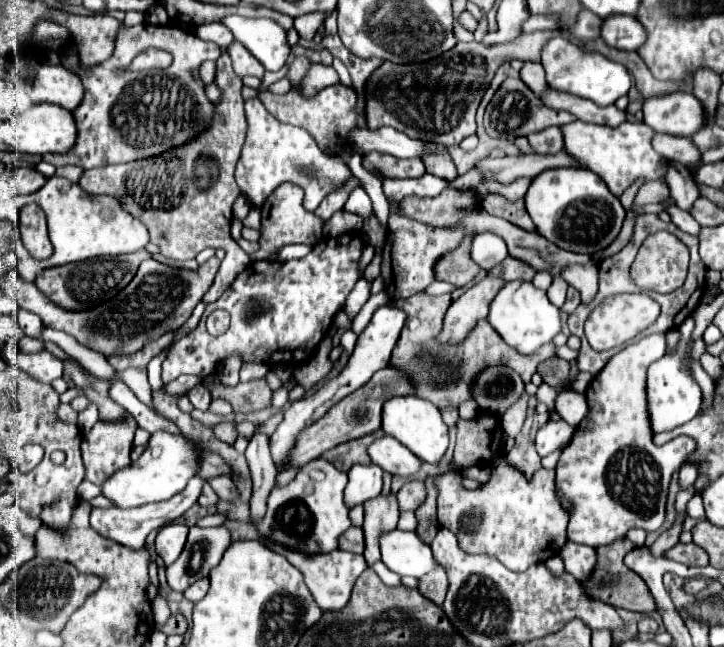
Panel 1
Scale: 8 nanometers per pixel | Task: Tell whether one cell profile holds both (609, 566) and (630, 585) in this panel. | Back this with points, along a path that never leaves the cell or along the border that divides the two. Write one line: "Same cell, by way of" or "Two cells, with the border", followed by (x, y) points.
Same cell, by way of (616, 580)

